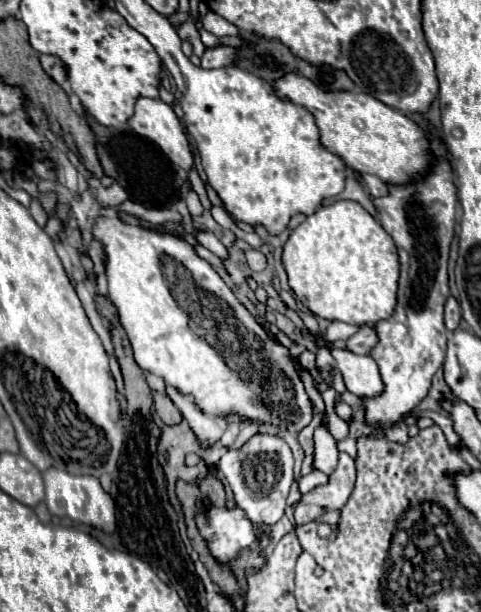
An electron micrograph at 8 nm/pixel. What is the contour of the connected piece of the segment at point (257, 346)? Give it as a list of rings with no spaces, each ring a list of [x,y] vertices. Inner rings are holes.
[[[97,217],[93,223],[93,239],[99,241],[103,245],[105,251],[105,273],[107,273],[107,281],[109,281],[109,293],[107,297],[113,301],[113,305],[117,307],[119,313],[119,321],[131,341],[133,353],[135,353],[135,361],[141,369],[161,375],[165,379],[167,385],[177,387],[181,393],[191,393],[195,397],[195,403],[199,409],[203,409],[207,415],[245,415],[249,419],[261,419],[267,425],[279,425],[285,427],[287,431],[299,431],[305,425],[309,425],[309,421],[313,419],[313,409],[309,403],[309,397],[303,389],[303,383],[297,375],[297,369],[293,367],[289,353],[283,345],[275,343],[273,339],[269,339],[269,335],[265,333],[265,329],[261,325],[255,323],[253,315],[237,301],[237,297],[233,295],[233,291],[225,285],[225,281],[217,275],[217,271],[201,257],[197,257],[197,253],[193,251],[193,247],[183,241],[177,235],[161,235],[161,231],[153,231],[153,229],[145,229],[139,225],[129,225],[125,223],[121,217]]]

